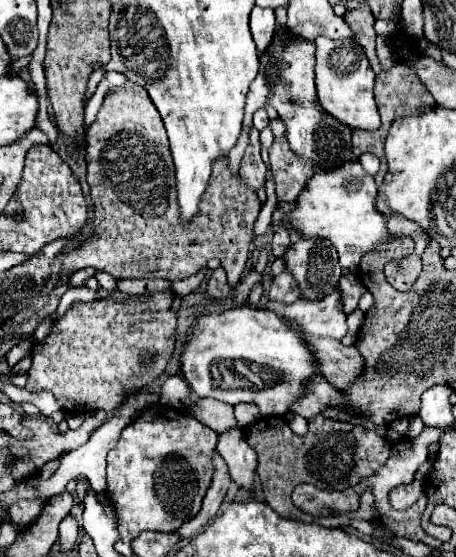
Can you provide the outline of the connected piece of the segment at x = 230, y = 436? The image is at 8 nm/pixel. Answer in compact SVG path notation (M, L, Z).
M239 427L219 433L217 453L225 459L233 481L237 481L245 489L251 489L253 487L253 471L257 467L257 455L249 447L249 443Z

